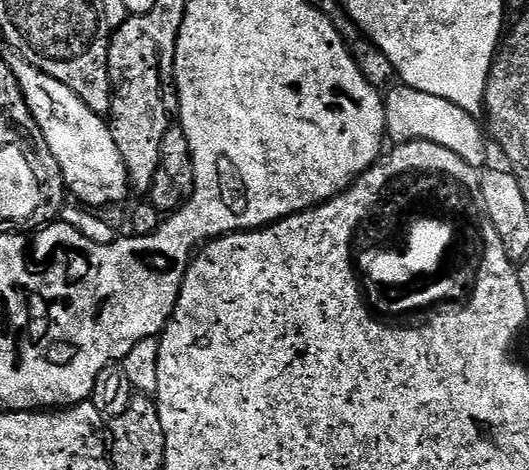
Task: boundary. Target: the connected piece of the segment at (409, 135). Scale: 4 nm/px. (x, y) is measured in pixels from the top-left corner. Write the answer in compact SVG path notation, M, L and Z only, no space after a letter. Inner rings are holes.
M404 85L394 86L384 96L383 102L385 104L385 130L390 140L397 139L393 141L403 144L414 143L418 139L424 143L443 145L443 149L451 149L451 153L463 157L463 161L467 161L467 165L478 169L486 166L486 164L484 165L485 158L489 155L488 149L485 148L485 139L487 143L486 132L483 130L482 124L480 127L477 124L478 120L466 113L463 109L459 109L459 105L455 105L443 97L431 97L431 93L423 93L419 89Z

